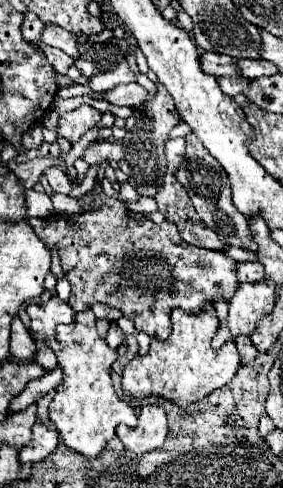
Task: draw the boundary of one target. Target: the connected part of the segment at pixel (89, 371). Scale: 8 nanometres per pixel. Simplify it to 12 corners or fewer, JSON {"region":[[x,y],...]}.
{"region":[[92,310],[58,326],[60,442],[98,458],[136,408],[112,388],[116,350]]}

